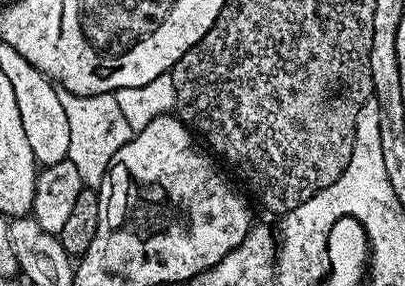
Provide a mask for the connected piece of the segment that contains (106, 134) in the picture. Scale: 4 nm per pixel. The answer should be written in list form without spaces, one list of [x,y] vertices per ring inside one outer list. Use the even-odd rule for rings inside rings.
[[[59,90],[60,105],[68,116],[68,153],[66,158],[80,169],[80,177],[87,188],[97,189],[106,179],[106,170],[114,154],[129,141],[132,134],[116,97],[109,95],[73,95],[70,91]]]

